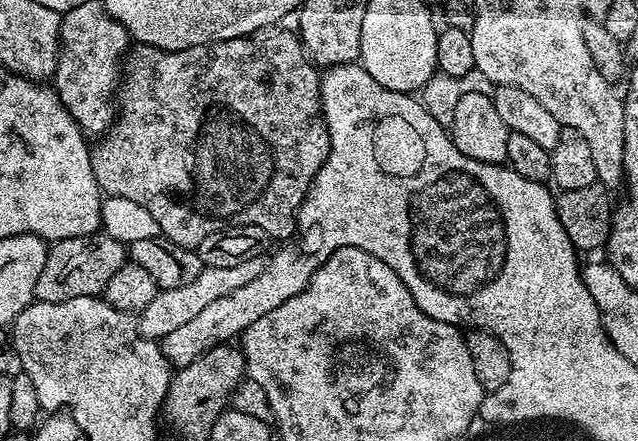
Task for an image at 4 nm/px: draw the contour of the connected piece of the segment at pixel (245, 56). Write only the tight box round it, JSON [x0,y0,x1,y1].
[91,28,329,248]

